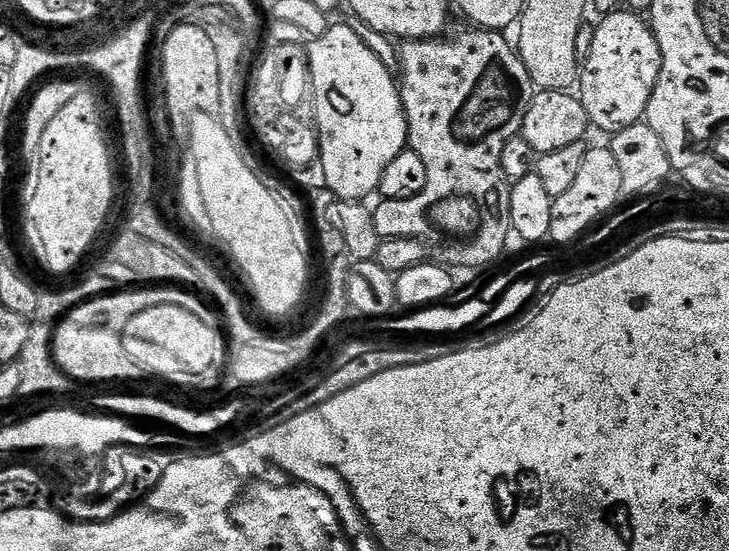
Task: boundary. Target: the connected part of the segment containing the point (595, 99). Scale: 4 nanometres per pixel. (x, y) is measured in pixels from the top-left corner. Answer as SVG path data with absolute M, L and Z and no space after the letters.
M617 10L607 13L604 20L596 28L592 36L592 45L587 45L586 55L578 77L578 97L585 107L591 127L601 128L607 134L621 132L626 126L639 124L645 119L650 94L658 82L658 74L662 66L662 50L658 46L658 38L652 33L651 23L643 15L631 10Z

